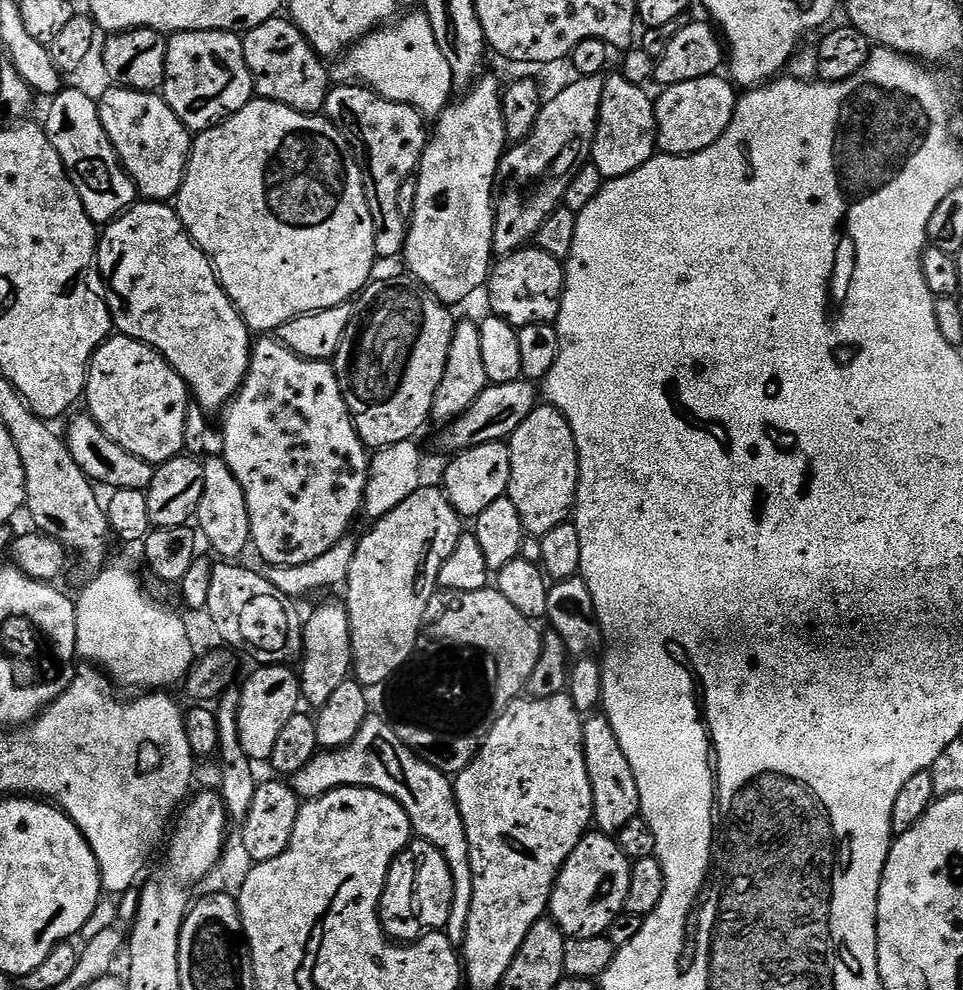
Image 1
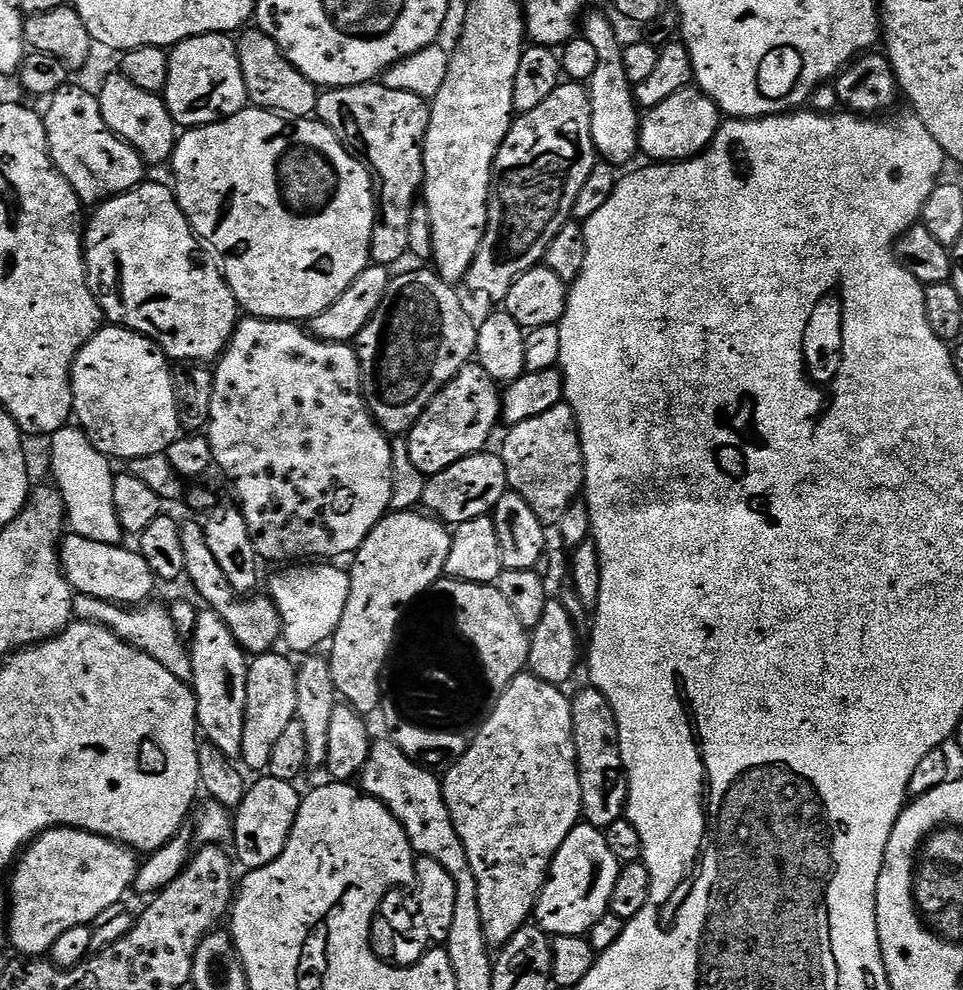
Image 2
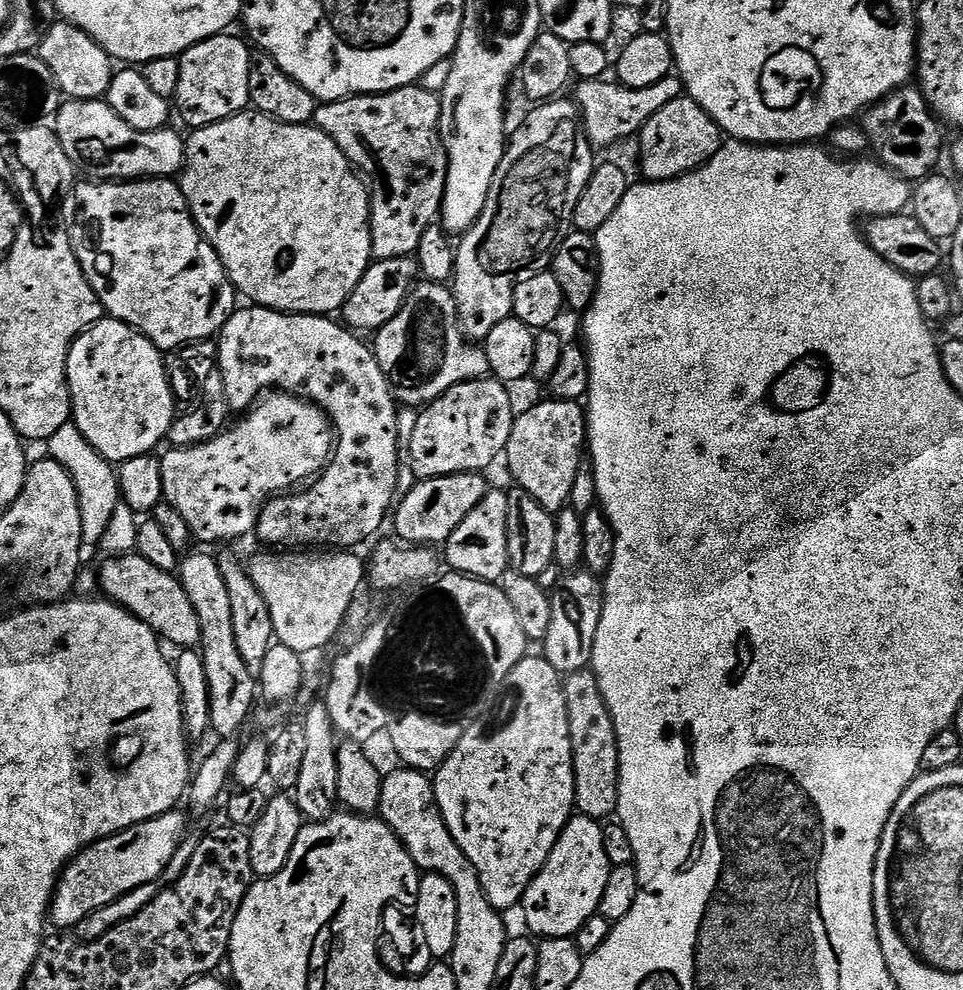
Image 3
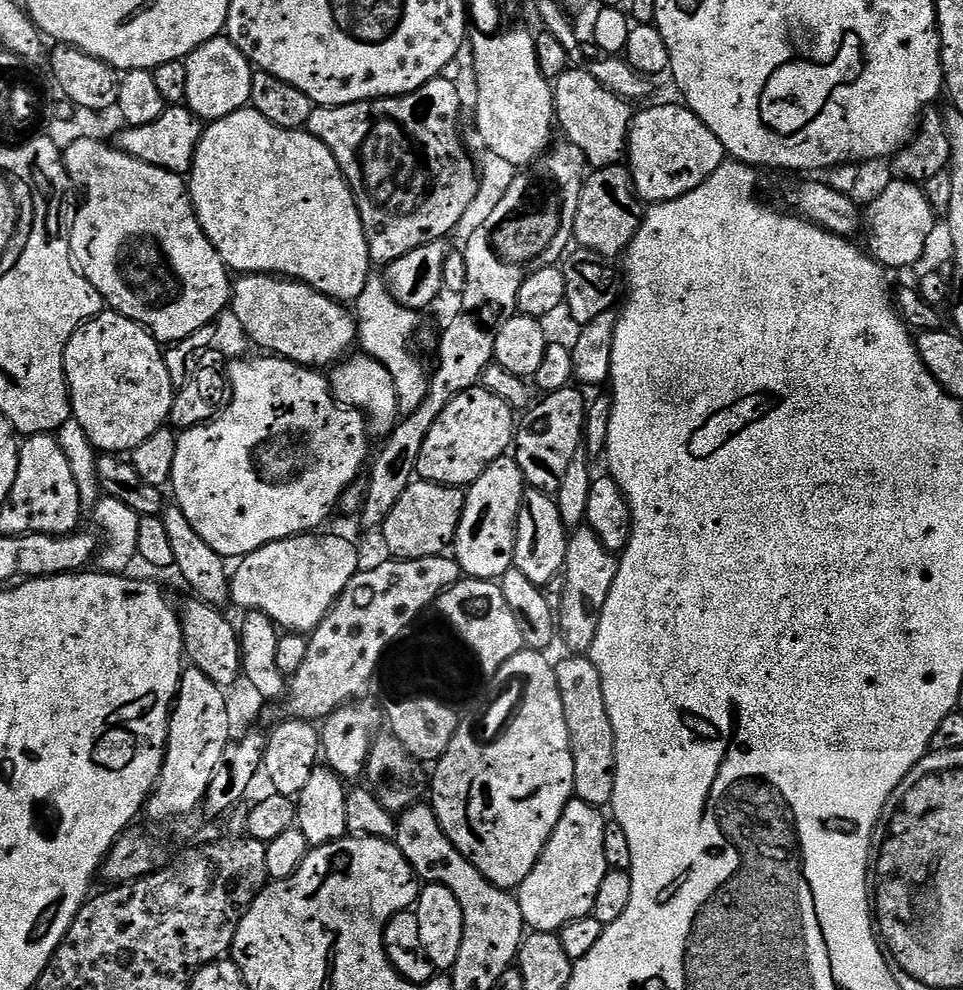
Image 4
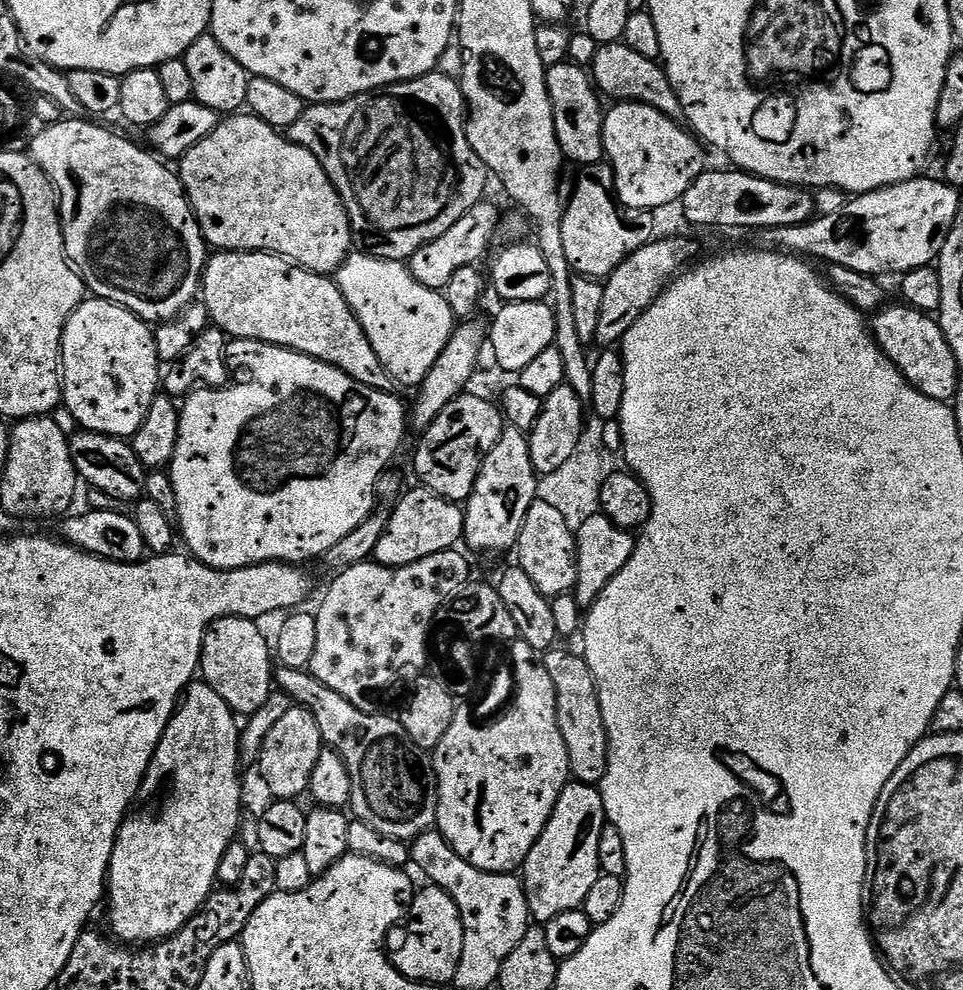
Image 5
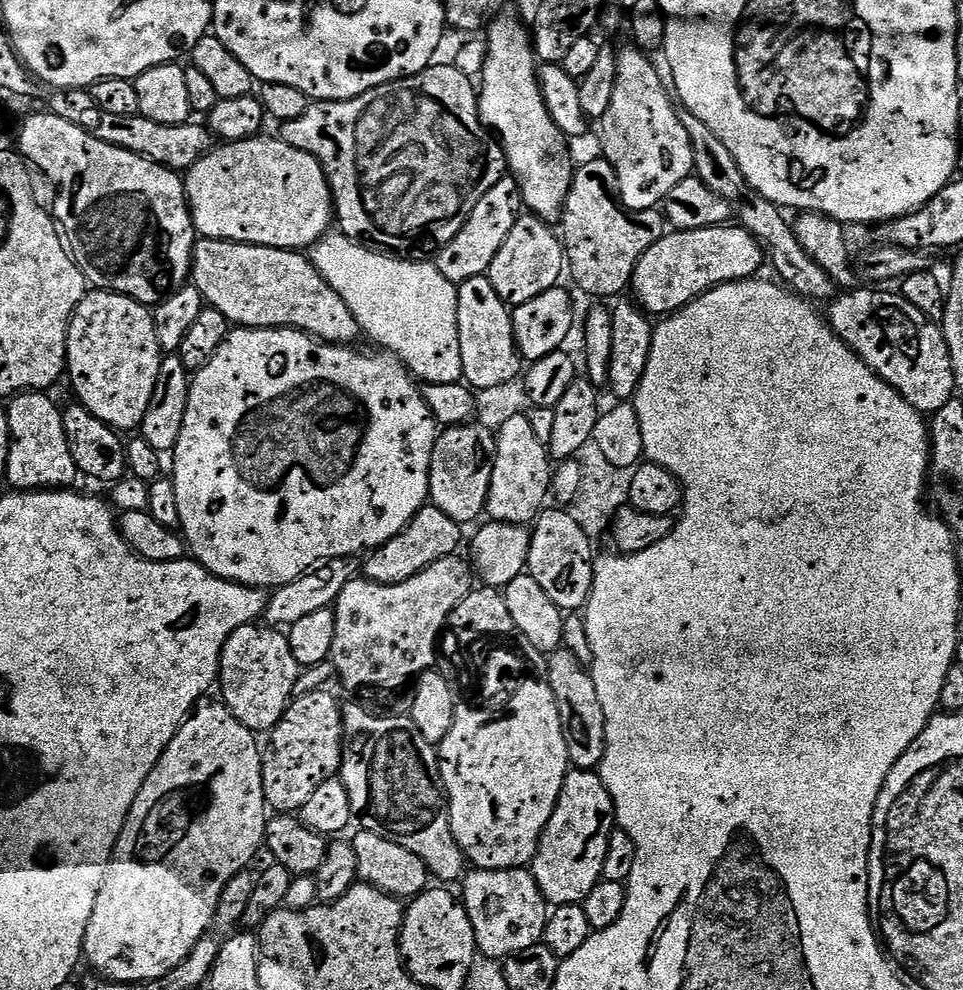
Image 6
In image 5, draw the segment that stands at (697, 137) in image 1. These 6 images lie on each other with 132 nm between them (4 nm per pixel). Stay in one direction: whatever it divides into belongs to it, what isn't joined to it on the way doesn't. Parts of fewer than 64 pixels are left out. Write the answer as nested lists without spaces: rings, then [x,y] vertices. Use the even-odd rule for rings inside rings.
[[[616,102],[611,107],[604,114],[604,155],[616,175],[617,200],[638,212],[683,201],[686,190],[706,170],[701,141],[687,127],[645,104]]]

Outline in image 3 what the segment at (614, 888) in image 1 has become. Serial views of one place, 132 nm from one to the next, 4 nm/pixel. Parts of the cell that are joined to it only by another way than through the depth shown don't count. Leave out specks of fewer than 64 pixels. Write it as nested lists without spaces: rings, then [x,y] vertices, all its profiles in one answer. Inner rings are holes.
[[[573,815],[562,830],[550,858],[542,866],[540,873],[532,879],[528,889],[524,891],[522,909],[524,908],[524,924],[529,928],[527,931],[536,938],[575,937],[577,930],[591,916],[599,913],[602,893],[606,890],[606,878],[610,878],[612,869],[612,865],[606,858],[603,827],[588,816]]]

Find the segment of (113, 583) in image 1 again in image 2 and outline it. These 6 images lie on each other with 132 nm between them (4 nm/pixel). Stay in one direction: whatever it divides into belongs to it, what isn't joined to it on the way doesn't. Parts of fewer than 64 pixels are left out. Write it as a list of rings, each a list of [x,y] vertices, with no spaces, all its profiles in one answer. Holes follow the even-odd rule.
[[[79,426],[60,428],[52,433],[50,443],[48,452],[52,455],[54,487],[64,499],[67,527],[75,535],[89,536],[94,542],[124,544],[126,533],[114,504],[117,473],[112,472],[113,461],[96,449],[92,439]],[[77,595],[72,601],[72,611],[77,621],[100,624],[104,628],[112,629],[128,644],[133,644],[135,648],[140,648],[158,662],[162,662],[166,670],[170,670],[170,674],[174,674],[178,680],[191,681],[192,658],[185,641],[180,639],[178,631],[174,628],[167,607],[159,608],[156,602],[149,602],[143,606],[125,606]]]

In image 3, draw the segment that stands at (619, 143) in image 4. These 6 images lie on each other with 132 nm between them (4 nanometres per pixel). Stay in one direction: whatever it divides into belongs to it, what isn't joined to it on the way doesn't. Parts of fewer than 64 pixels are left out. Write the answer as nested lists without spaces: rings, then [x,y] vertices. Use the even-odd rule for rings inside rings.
[[[673,74],[662,78],[662,82],[654,82],[654,86],[646,86],[642,90],[625,88],[619,82],[607,84],[600,78],[589,78],[581,80],[575,86],[576,96],[574,103],[580,109],[580,119],[584,122],[584,132],[588,135],[588,141],[592,143],[593,149],[608,148],[611,144],[616,144],[619,140],[628,140],[637,135],[644,123],[662,106],[670,106],[682,94],[682,85],[679,75]]]

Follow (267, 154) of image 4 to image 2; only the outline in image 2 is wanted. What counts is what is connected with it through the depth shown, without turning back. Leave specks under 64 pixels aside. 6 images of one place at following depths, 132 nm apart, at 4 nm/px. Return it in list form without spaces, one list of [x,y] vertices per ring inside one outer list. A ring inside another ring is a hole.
[[[246,106],[238,114],[200,128],[190,128],[179,133],[176,148],[170,161],[176,175],[174,191],[180,209],[192,224],[197,237],[218,257],[224,280],[230,286],[237,305],[244,308],[249,317],[258,320],[290,320],[311,322],[322,310],[326,310],[369,267],[372,254],[372,231],[378,215],[378,196],[374,191],[374,176],[367,163],[357,158],[344,143],[327,128],[319,118],[289,118],[266,108]]]

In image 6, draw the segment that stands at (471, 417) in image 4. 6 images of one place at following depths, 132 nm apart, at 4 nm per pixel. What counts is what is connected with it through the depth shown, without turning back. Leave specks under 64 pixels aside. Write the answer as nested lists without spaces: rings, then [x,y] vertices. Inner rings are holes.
[[[477,422],[445,427],[436,437],[430,458],[430,486],[428,495],[431,507],[442,510],[446,518],[467,526],[485,515],[488,491],[492,477],[492,462],[496,451],[494,432]]]

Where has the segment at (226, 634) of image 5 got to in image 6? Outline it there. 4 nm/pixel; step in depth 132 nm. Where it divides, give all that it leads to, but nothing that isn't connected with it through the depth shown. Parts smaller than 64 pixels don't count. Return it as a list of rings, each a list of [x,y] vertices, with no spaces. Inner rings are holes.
[[[256,622],[244,624],[224,643],[218,669],[218,692],[220,688],[222,703],[232,711],[234,718],[238,718],[238,722],[242,722],[242,726],[257,734],[268,734],[283,718],[293,699],[302,669],[290,650],[287,635],[275,627],[260,629],[260,626]]]

